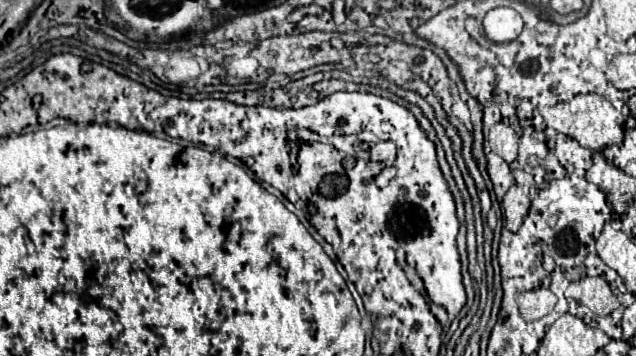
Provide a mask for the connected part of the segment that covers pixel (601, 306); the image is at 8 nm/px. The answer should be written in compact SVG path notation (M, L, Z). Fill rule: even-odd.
M584 277L572 283L574 300L588 307L597 316L610 315L619 307L619 301L601 277Z

